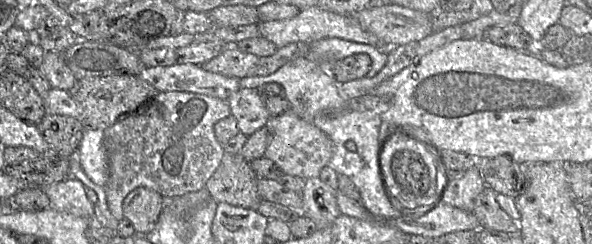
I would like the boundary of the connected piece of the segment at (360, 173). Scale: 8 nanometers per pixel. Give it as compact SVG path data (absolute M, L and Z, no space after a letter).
M325 38L308 45L306 56L295 57L270 75L241 78L241 87L255 89L270 82L280 84L293 112L313 123L331 139L334 151L327 166L337 174L348 176L354 182L361 195L361 204L379 219L387 220L401 216L401 212L392 205L382 185L380 154L383 146L379 140L382 121L380 113L350 108L349 101L354 99L345 96L340 84L329 72L329 67L337 61L350 55L364 53L372 60L372 67L365 77L372 78L387 63L388 53L371 45L341 38Z

